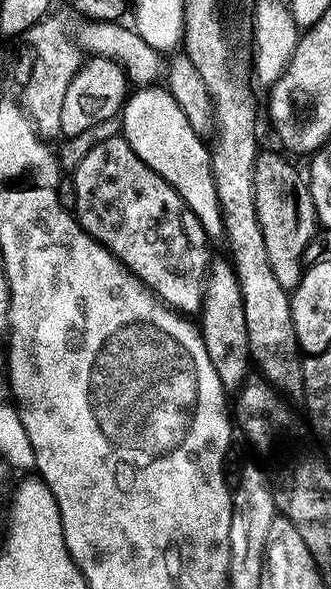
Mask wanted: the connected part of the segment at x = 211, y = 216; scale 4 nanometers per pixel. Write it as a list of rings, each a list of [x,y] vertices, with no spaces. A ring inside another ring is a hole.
[[[140,86],[129,95],[122,109],[122,135],[130,142],[134,154],[142,158],[154,174],[158,174],[174,191],[182,198],[182,202],[198,218],[198,222],[204,227],[204,232],[209,238],[220,238],[224,234],[222,222],[222,210],[218,206],[218,190],[214,190],[214,174],[212,173],[212,153],[209,145],[194,132],[193,127],[186,120],[181,106],[175,101],[167,90],[152,92],[151,87]]]

